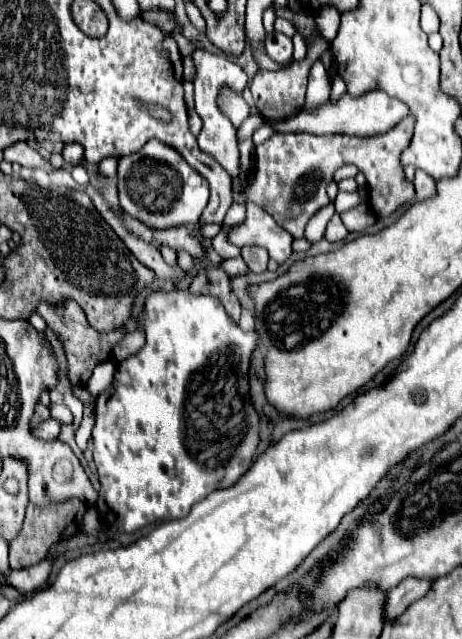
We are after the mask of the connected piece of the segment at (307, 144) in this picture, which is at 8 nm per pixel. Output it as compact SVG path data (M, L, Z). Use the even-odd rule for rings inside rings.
M413 113L401 123L381 135L311 135L311 133L273 133L265 143L255 147L255 175L253 183L239 191L241 181L233 179L233 199L255 201L269 215L275 213L279 227L289 231L295 239L305 233L307 221L325 205L325 187L331 183L335 169L353 163L365 177L369 189L369 205L377 217L391 215L399 205L415 197L413 183L407 181L401 165L401 153L413 137Z

